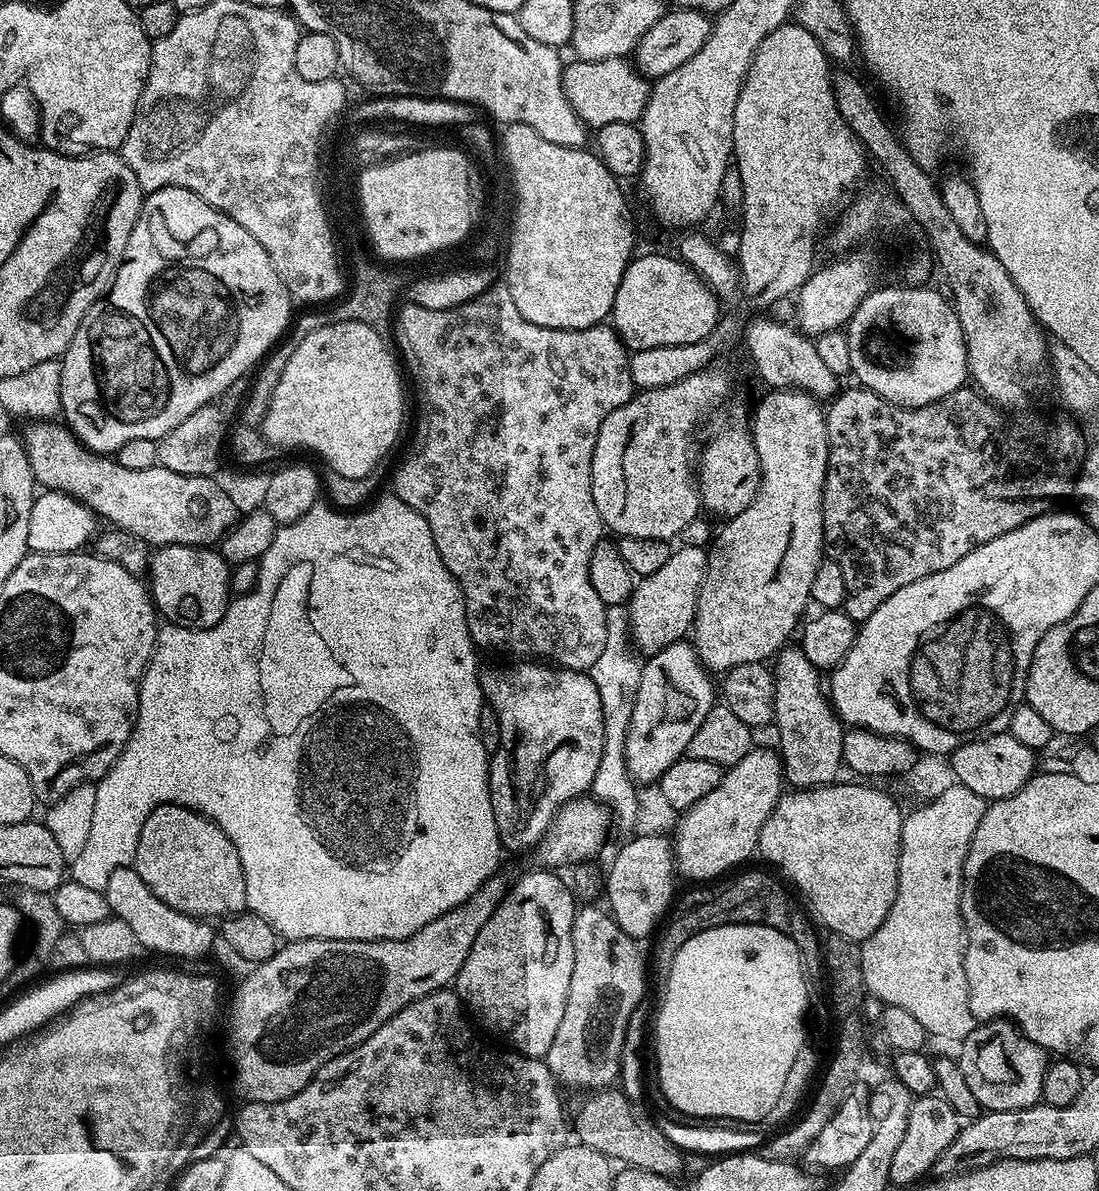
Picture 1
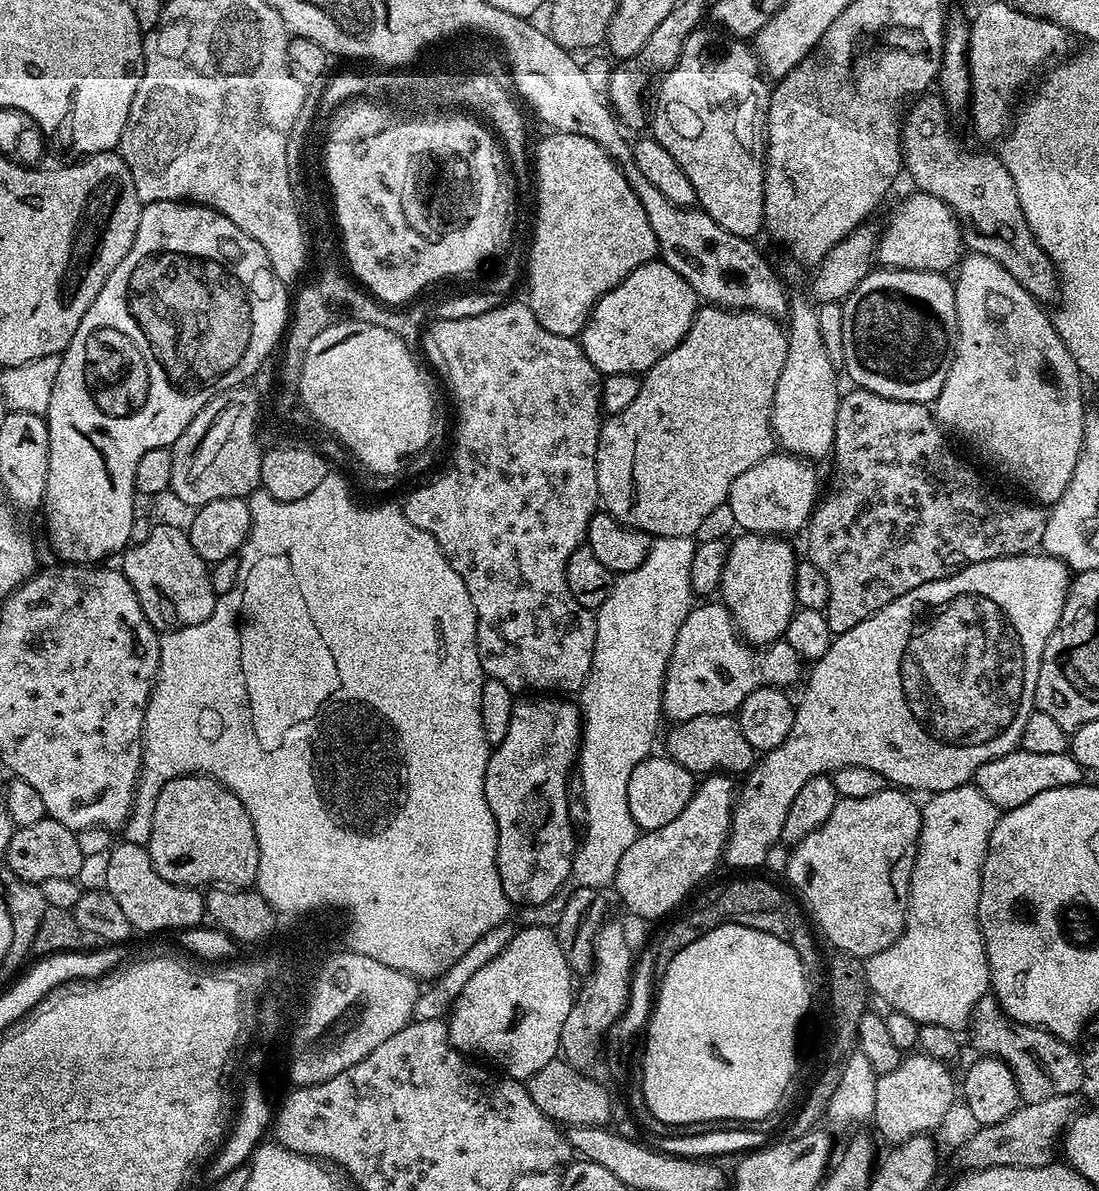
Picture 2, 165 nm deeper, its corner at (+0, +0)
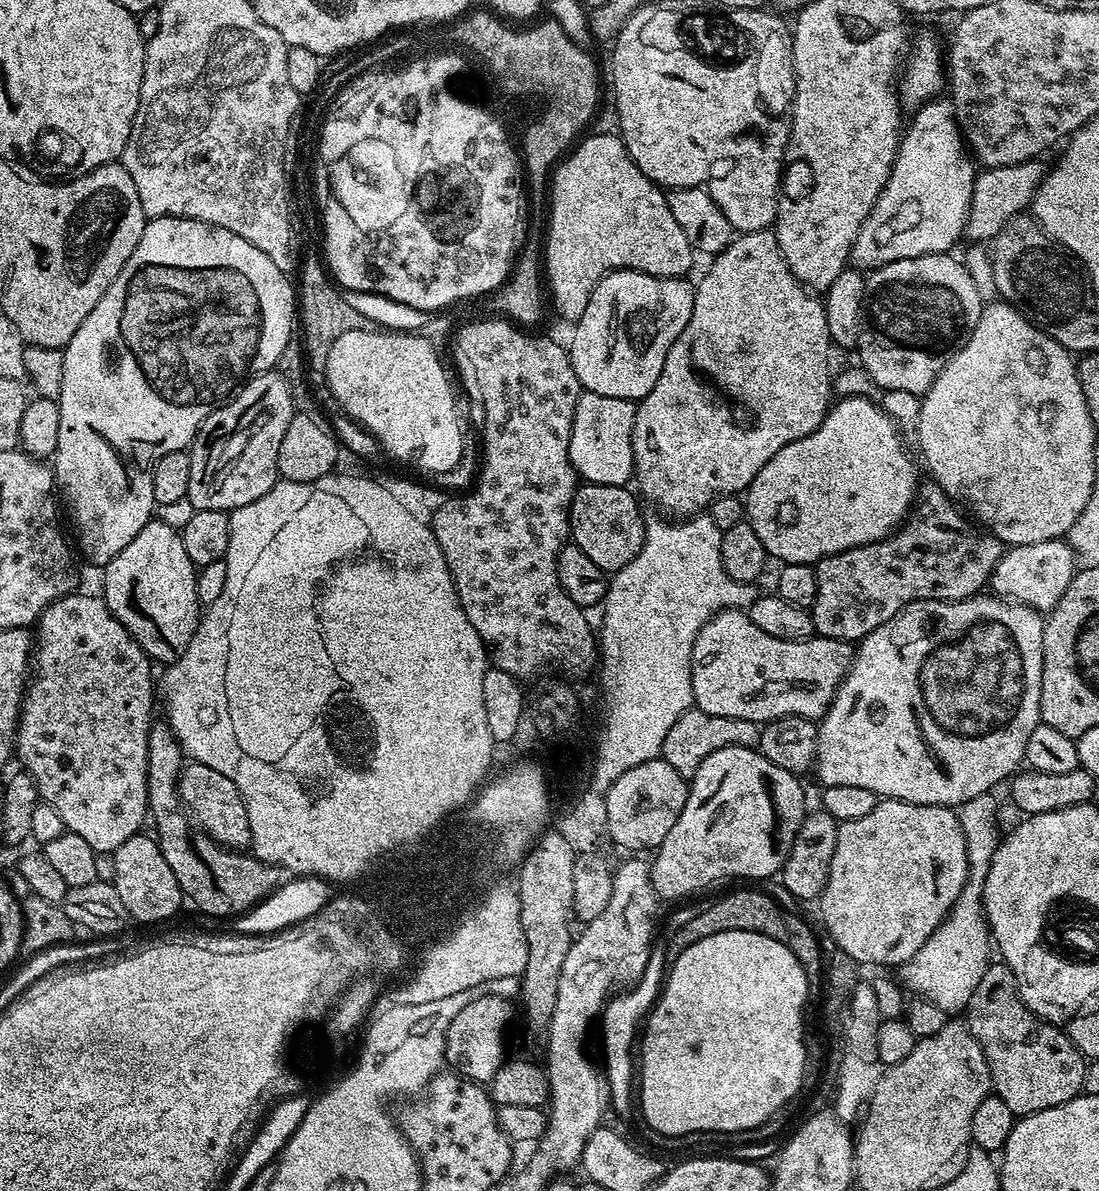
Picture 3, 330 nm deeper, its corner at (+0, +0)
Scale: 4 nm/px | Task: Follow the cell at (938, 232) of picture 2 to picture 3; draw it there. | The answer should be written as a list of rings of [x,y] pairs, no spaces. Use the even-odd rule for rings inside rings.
[[[1037,158],[1014,166],[984,168],[973,182],[972,205],[965,223],[964,236],[972,240],[992,240],[1003,233],[1006,222],[1021,215],[1031,205],[1046,175],[1045,161]]]

